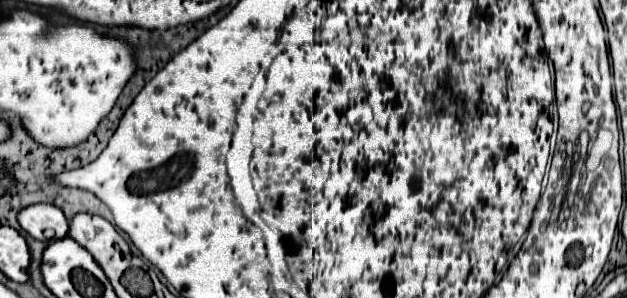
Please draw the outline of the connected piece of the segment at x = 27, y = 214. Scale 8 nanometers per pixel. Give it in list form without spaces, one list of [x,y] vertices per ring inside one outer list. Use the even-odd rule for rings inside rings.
[[[54,204],[26,206],[18,214],[18,224],[32,238],[42,240],[42,242],[64,238],[68,232],[68,220],[64,218],[62,210]]]

